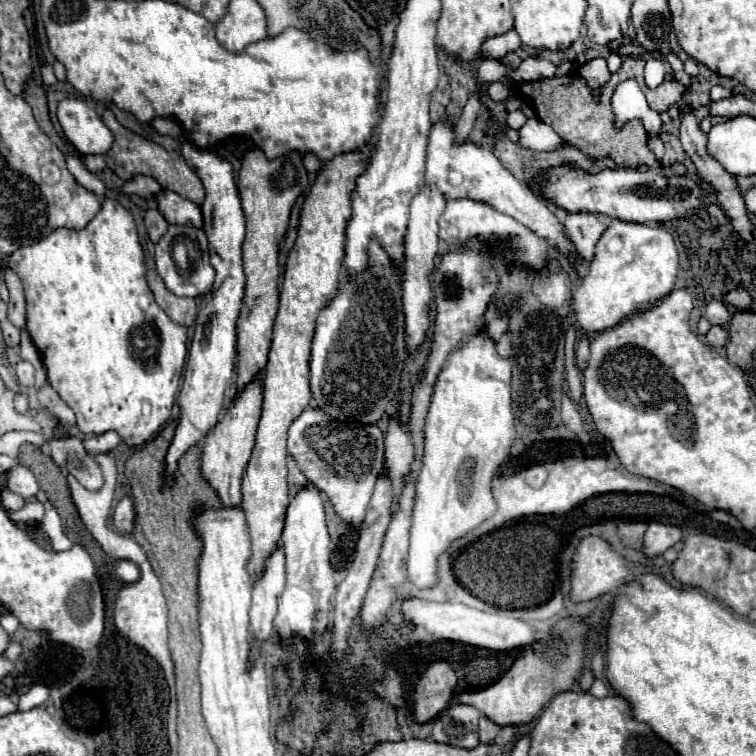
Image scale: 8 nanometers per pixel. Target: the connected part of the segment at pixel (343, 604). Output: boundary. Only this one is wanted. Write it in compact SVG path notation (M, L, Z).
M382 470L380 476L378 476L378 480L376 480L376 486L374 486L370 504L368 504L368 512L366 512L364 524L360 526L360 540L358 540L358 544L356 544L356 554L354 554L354 560L352 560L352 570L348 572L346 580L338 586L338 592L336 592L336 596L334 596L334 636L332 636L334 658L342 658L344 650L346 650L346 636L348 636L348 630L350 630L352 620L354 620L354 616L358 614L362 602L364 602L366 590L368 590L370 580L372 580L372 574L374 574L374 570L376 570L378 556L380 556L380 548L382 548L382 542L384 542L384 534L386 534L386 528L388 528L390 518L392 518L392 504L394 504L392 498L394 498L392 480L388 478L388 472Z

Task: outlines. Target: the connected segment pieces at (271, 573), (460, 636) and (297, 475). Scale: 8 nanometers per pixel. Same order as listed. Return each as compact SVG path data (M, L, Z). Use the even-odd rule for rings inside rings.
M284 548L276 550L266 558L264 570L252 586L252 608L250 608L250 632L258 642L268 640L274 632L276 602L284 592L286 584L286 556Z
M410 598L402 604L402 612L410 624L422 626L426 632L430 632L438 640L454 640L454 642L464 642L470 646L498 650L498 652L528 648L536 642L534 628L530 624L526 624L524 620L480 612L480 610L464 606L464 604L440 604L440 602Z
M288 456L288 490L290 490L290 496L294 496L298 492L300 484L304 484L304 480L306 480L306 476L298 468L296 460L292 456Z

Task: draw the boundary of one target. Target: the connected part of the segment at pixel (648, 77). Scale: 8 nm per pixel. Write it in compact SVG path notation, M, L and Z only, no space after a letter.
M650 58L650 60L646 62L646 68L644 68L646 86L648 86L648 88L658 88L658 86L664 82L664 76L666 76L666 70L664 70L662 60Z

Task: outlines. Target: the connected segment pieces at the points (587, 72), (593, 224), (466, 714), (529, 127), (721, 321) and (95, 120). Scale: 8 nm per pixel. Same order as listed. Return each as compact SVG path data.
M594 58L594 60L586 62L584 66L580 66L578 74L584 76L584 80L588 80L588 84L594 88L594 100L598 100L598 90L610 78L610 70L606 66L606 58Z
M576 212L576 214L568 214L564 220L566 232L572 238L572 242L576 244L578 254L590 262L594 258L594 246L598 242L598 238L602 236L602 232L608 228L604 218L596 216L596 214L586 214L586 212Z
M452 702L432 722L432 740L472 750L478 746L478 718L480 712L474 706Z
M530 118L520 130L520 146L524 148L532 148L532 150L556 150L560 146L564 146L562 138L542 120L538 118Z
M712 300L712 302L708 302L708 306L706 306L706 318L708 318L712 324L726 326L728 320L730 320L728 304L726 304L724 300Z
M66 98L58 104L58 122L80 154L104 154L112 146L110 130L80 98Z

